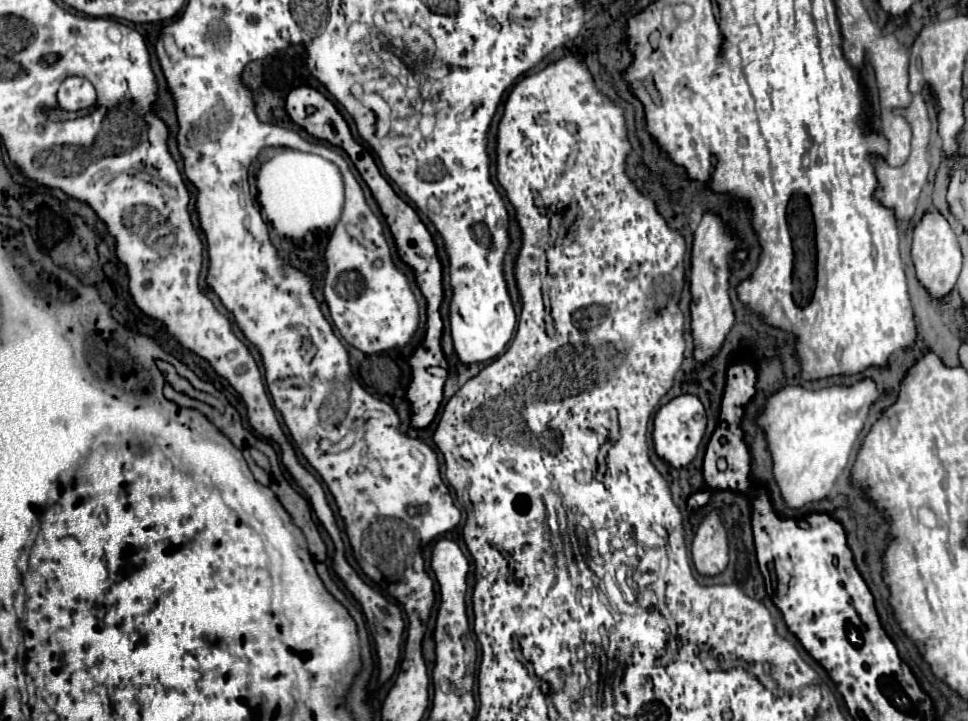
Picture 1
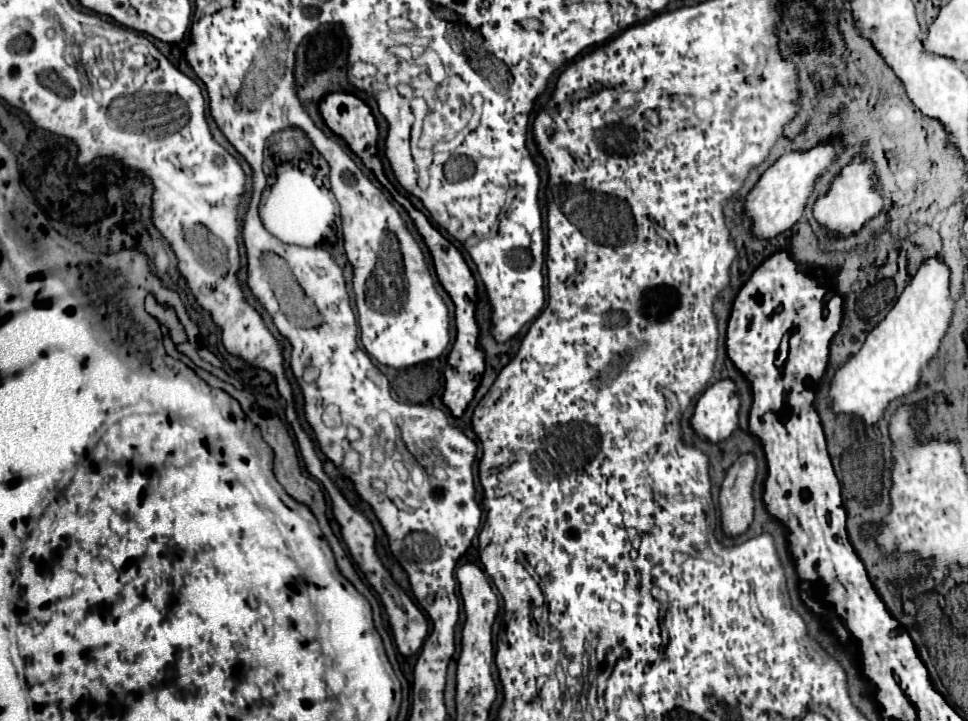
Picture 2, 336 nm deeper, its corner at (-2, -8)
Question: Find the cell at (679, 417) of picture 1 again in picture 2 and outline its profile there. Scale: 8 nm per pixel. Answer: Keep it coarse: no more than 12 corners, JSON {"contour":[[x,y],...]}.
{"contour":[[724,378],[700,396],[698,436],[720,442],[736,430],[740,396]]}

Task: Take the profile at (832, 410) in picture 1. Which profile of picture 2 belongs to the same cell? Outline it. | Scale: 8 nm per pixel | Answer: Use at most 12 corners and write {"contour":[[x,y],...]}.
{"contour":[[928,258],[836,374],[834,412],[876,424],[908,396],[952,316]]}

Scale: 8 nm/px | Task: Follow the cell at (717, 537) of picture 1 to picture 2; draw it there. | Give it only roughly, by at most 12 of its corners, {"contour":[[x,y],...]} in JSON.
{"contour":[[742,454],[720,488],[722,526],[742,534],[754,514],[756,456]]}

